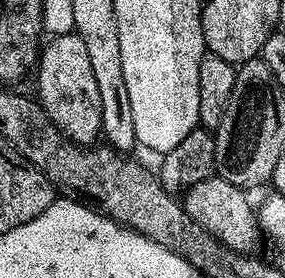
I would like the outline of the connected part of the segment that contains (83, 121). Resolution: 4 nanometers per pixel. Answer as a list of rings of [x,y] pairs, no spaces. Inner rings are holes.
[[[77,33],[50,37],[38,57],[36,99],[51,118],[51,122],[68,140],[86,146],[101,136],[103,126],[103,102],[99,98],[99,86],[92,73],[91,58]]]

